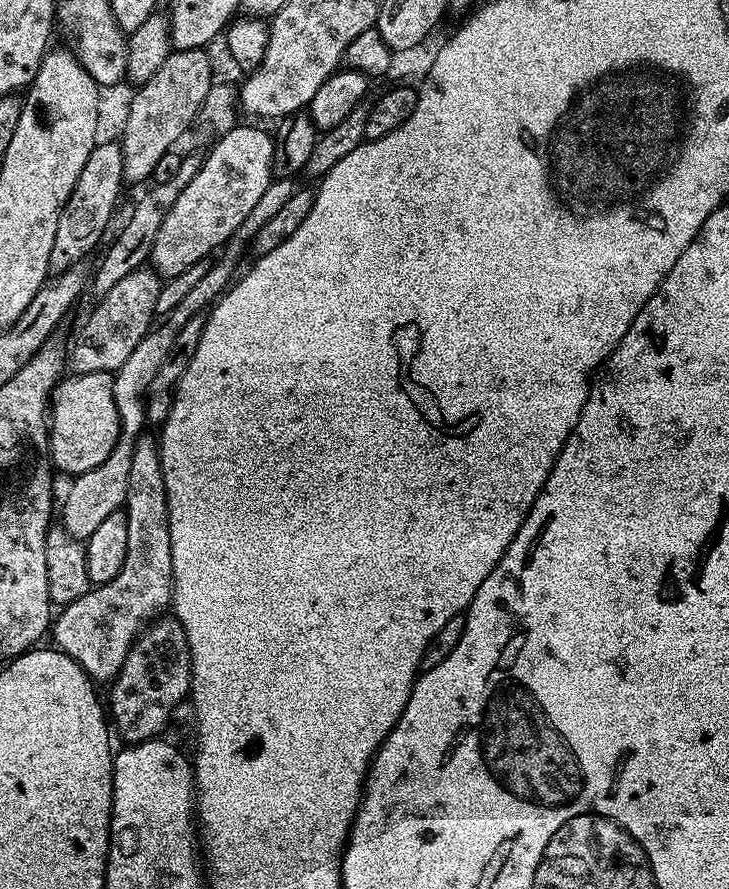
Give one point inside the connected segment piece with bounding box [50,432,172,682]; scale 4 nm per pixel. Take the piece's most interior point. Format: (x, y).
(98, 631)

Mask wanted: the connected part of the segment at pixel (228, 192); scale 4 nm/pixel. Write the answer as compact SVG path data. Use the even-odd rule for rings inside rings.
M240 122L237 123L234 128L230 129L228 133L221 135L215 142L217 142L217 144L209 150L208 157L206 155L203 157L198 174L194 174L194 178L190 178L190 186L186 186L186 190L182 190L182 194L178 194L178 202L174 202L174 206L171 208L170 214L166 214L166 222L162 222L162 230L158 230L158 238L152 247L150 264L161 277L167 278L170 276L177 276L178 274L182 274L182 270L186 270L190 266L194 266L198 263L198 261L211 257L211 252L214 251L213 253L215 253L217 249L227 242L238 226L245 221L246 214L250 213L250 210L257 205L258 198L262 197L266 188L272 184L274 179L272 159L274 158L274 146L276 145L276 142L271 131L267 132L264 128L255 128L252 124L243 124L243 122Z

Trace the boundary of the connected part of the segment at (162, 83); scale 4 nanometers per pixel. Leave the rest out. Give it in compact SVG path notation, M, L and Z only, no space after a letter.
M178 48L168 55L166 62L162 62L154 78L135 89L136 93L128 104L128 113L124 116L124 133L118 137L124 179L129 185L143 185L151 177L154 166L158 166L162 154L173 151L184 131L197 123L203 100L213 83L210 58L205 49Z

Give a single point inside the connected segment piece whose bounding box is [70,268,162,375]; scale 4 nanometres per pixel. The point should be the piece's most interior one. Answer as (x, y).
(124, 315)

